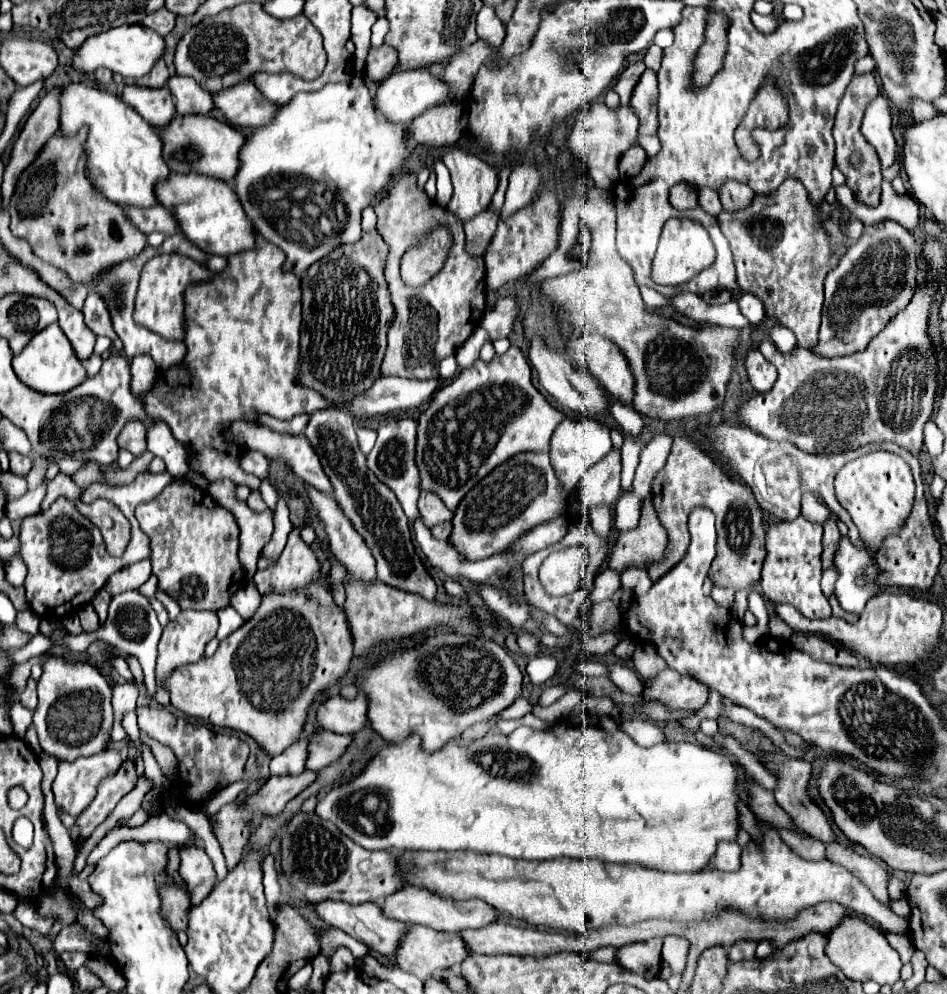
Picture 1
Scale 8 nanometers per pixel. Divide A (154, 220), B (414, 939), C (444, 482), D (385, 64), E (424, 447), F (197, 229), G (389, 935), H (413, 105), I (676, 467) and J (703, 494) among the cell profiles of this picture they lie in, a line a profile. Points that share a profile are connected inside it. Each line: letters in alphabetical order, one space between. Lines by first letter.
A
B
C E
D
F
G
H
I J

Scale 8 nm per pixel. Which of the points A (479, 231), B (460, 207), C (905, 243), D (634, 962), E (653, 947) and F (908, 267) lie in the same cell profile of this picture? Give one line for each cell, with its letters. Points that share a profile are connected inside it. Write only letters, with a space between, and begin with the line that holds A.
A
B
C F
D E

